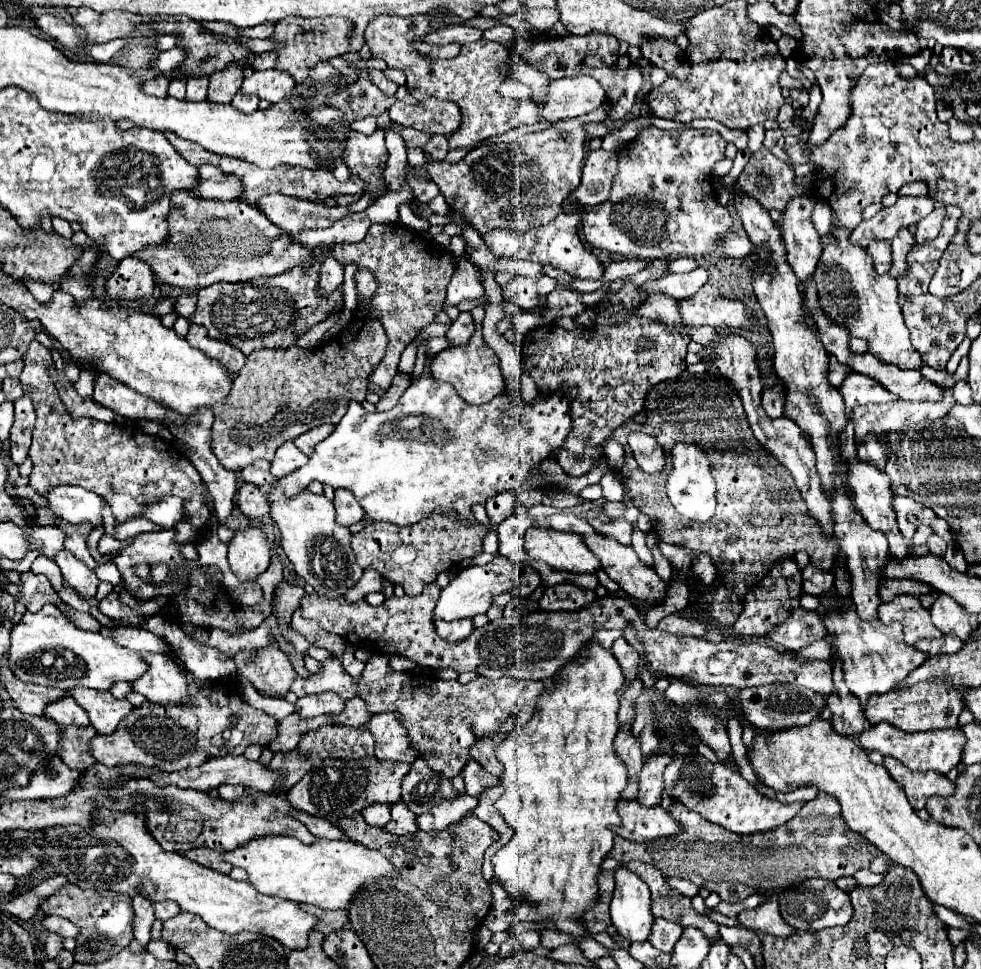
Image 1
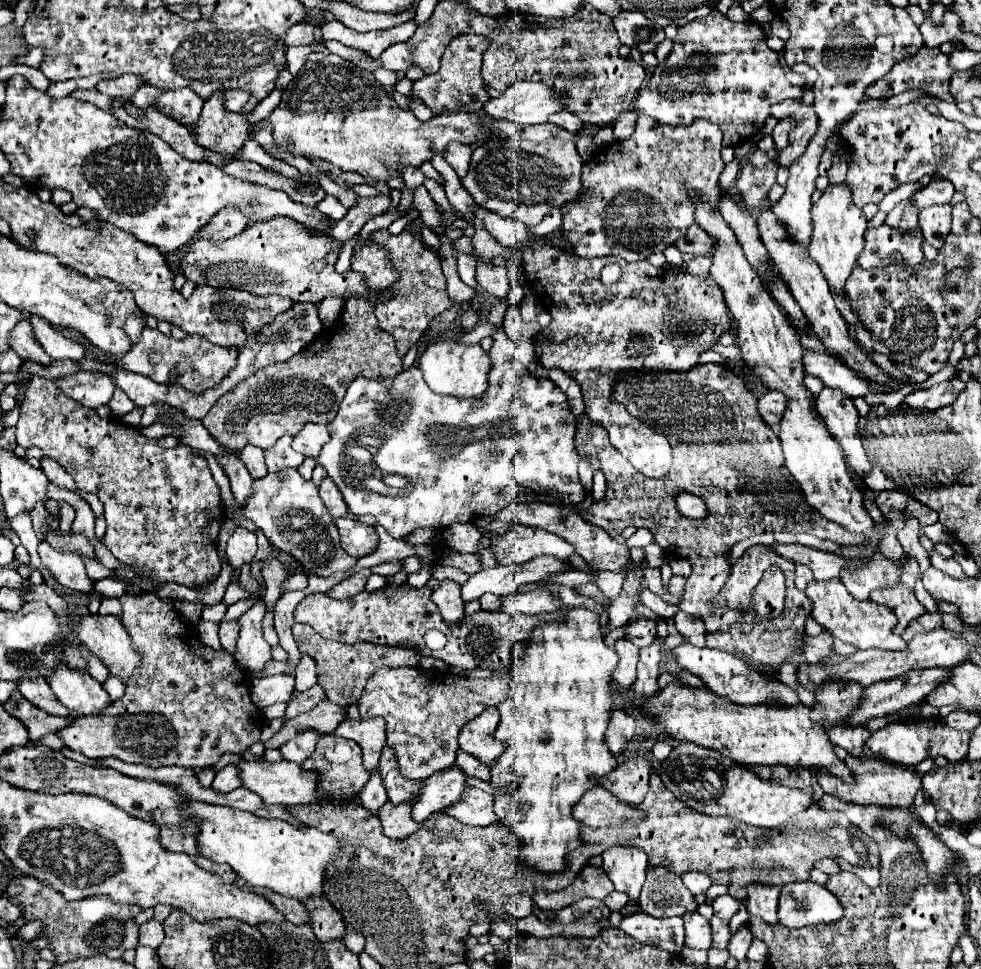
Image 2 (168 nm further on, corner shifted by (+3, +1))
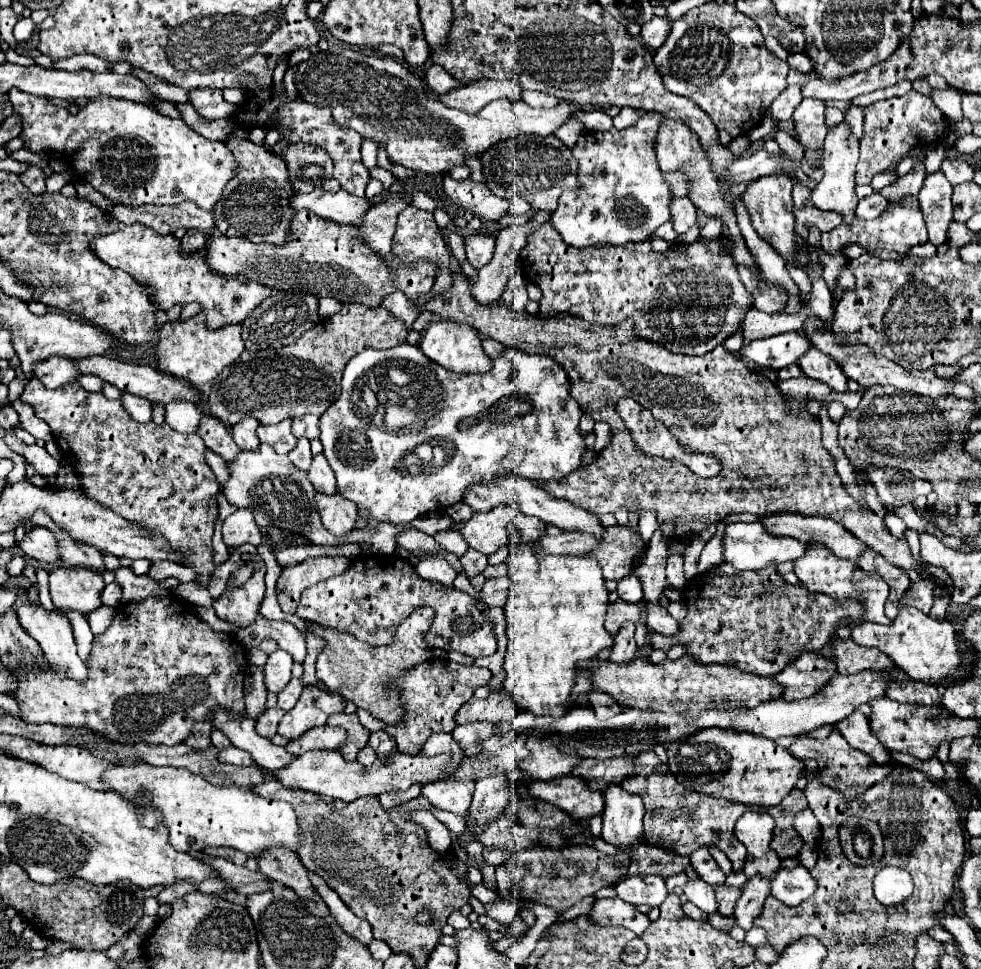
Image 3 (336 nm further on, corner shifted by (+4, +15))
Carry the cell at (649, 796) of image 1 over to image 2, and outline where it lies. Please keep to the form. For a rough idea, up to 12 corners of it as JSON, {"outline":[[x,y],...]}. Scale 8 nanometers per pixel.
{"outline":[[630,758],[596,780],[618,800],[640,804],[650,766]]}

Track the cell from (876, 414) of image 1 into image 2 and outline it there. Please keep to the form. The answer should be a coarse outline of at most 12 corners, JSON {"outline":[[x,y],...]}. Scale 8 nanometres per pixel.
{"outline":[[960,378],[910,392],[903,404],[936,412],[962,390]]}

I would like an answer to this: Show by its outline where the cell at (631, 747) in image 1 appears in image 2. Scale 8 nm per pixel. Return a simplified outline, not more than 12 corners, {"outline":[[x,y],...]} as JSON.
{"outline":[[612,708],[606,742],[630,742],[636,720],[624,708]]}

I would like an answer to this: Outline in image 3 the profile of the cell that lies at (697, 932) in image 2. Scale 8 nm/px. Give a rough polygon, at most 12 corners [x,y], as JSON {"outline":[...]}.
{"outline":[[687,882],[683,892],[707,916],[717,910],[713,888],[703,882]]}

